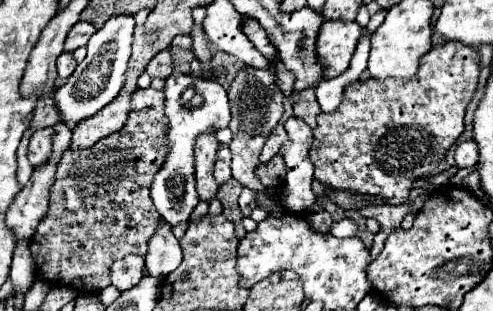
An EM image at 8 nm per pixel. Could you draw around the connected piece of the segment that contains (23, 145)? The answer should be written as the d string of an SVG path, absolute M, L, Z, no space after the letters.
M29 130L25 131L17 150L18 169L16 176L18 176L20 186L26 186L30 182L30 178L32 178L32 172L34 172L34 168L30 166L27 158L28 144L32 134L33 132Z

